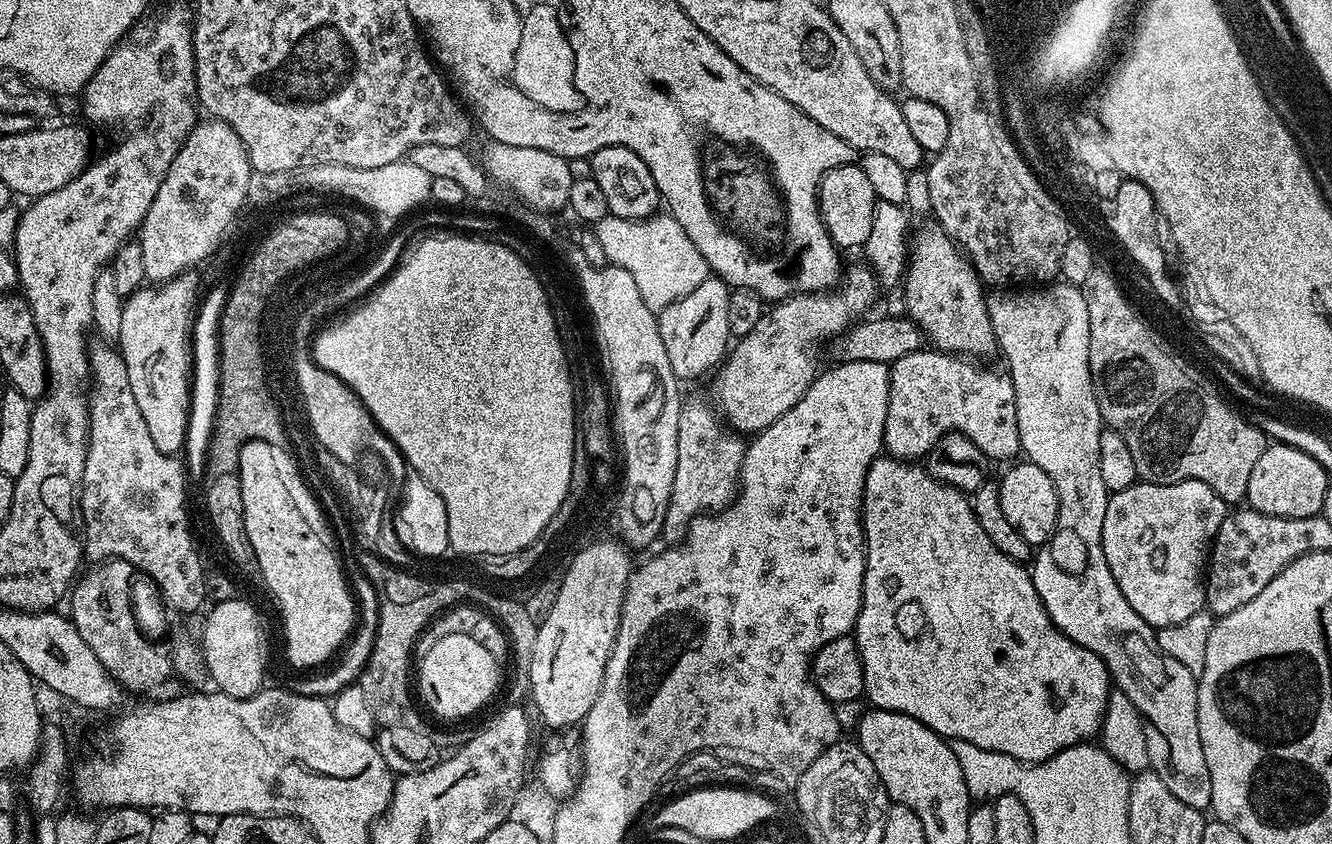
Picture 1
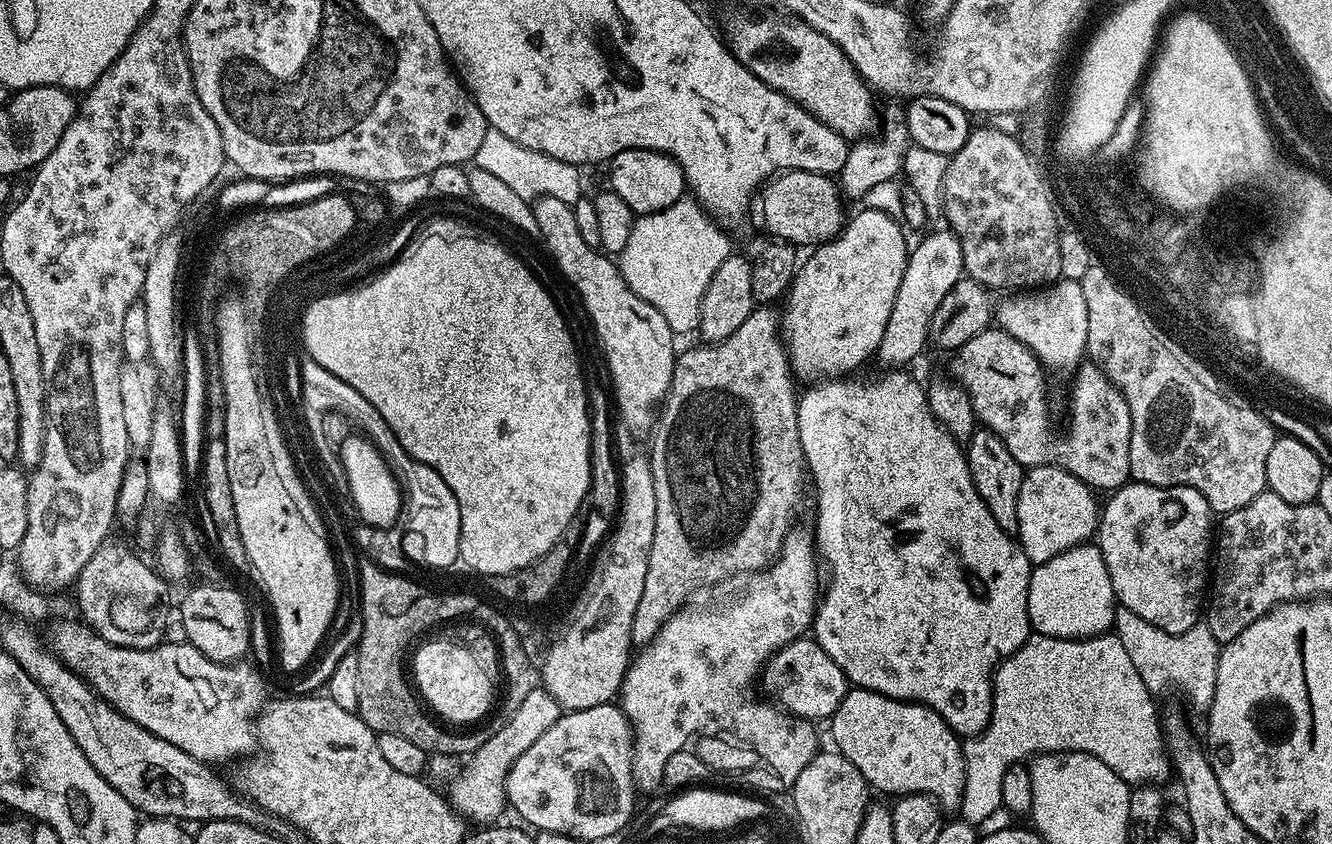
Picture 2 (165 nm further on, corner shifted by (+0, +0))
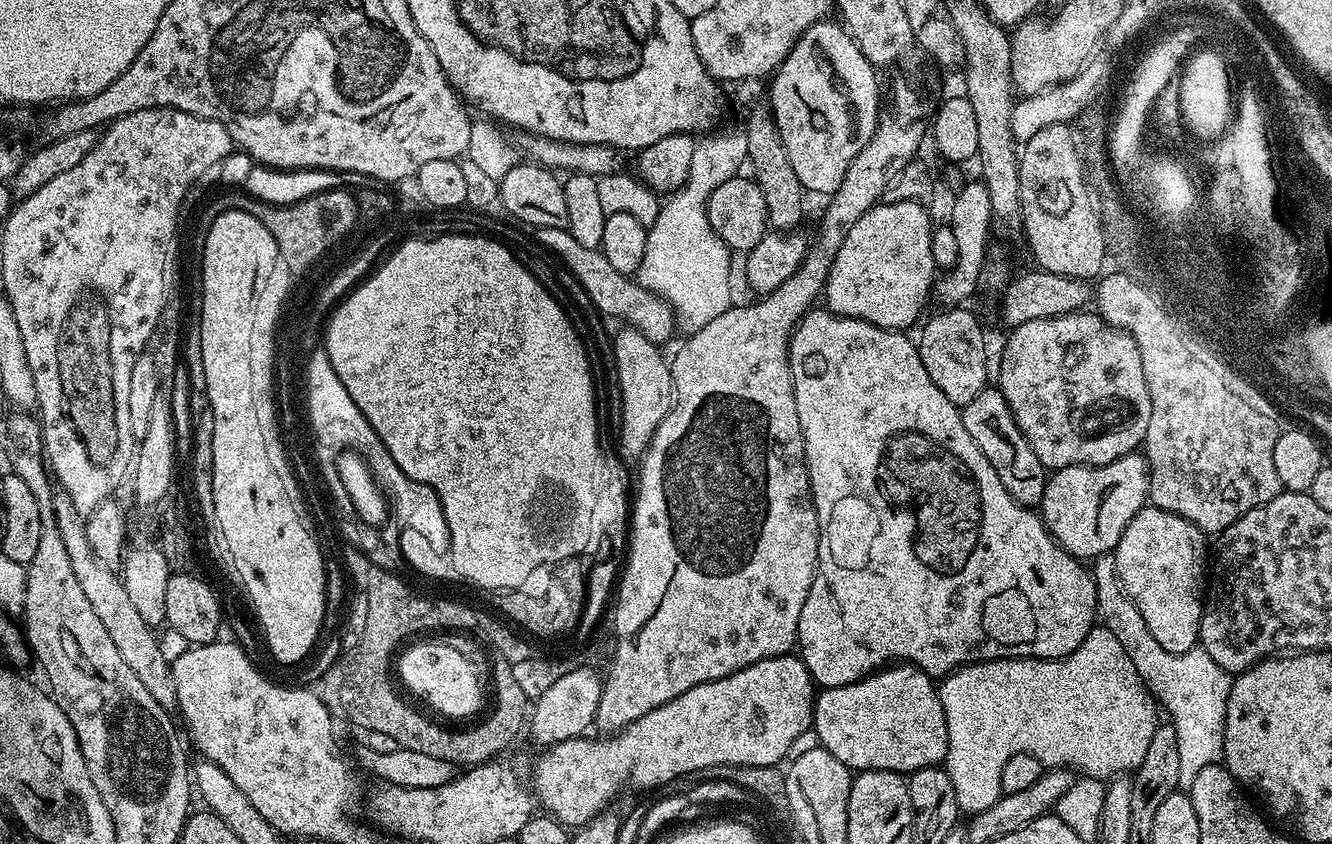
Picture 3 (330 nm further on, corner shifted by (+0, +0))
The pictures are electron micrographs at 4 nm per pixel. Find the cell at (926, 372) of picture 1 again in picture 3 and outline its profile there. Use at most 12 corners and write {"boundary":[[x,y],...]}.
{"boundary":[[1092,310],[1022,322],[998,387],[1038,462],[1143,445],[1130,334]]}

